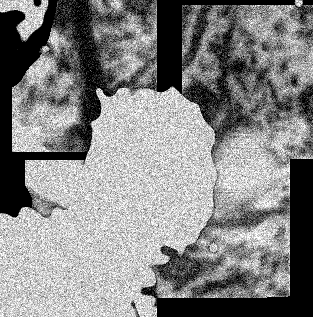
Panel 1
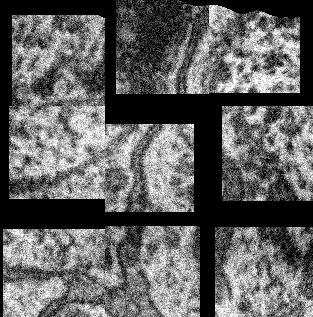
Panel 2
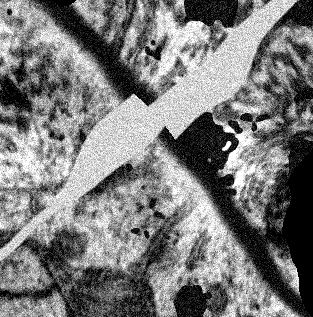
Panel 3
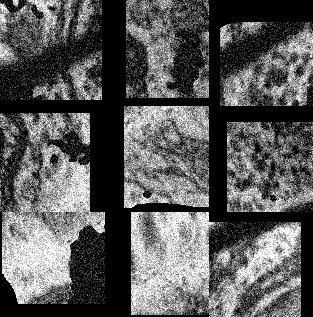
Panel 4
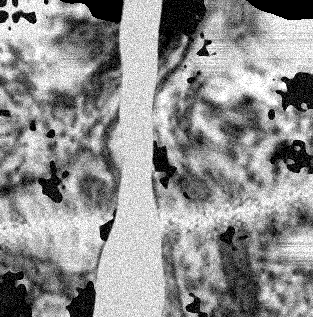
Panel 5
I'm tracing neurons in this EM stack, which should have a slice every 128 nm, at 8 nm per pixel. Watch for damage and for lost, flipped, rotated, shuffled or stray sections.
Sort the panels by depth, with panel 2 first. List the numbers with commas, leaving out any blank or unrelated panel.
2, 5, 1, 4, 3

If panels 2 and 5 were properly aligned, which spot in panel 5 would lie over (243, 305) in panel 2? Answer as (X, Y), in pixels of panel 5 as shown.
(266, 290)

